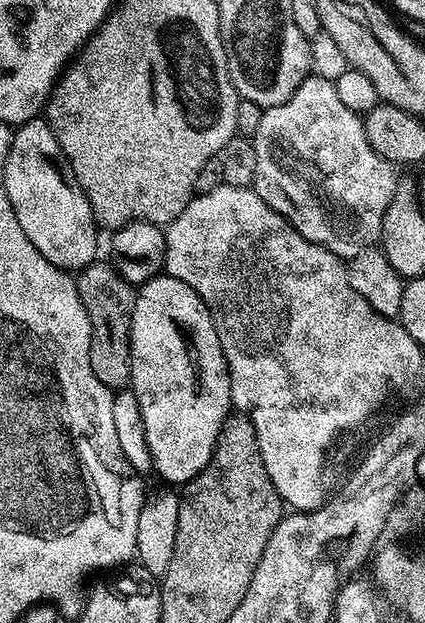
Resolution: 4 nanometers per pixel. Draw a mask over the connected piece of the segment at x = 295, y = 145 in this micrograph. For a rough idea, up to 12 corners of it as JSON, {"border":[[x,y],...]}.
{"border":[[333,79],[263,110],[252,190],[343,261],[395,168]]}

